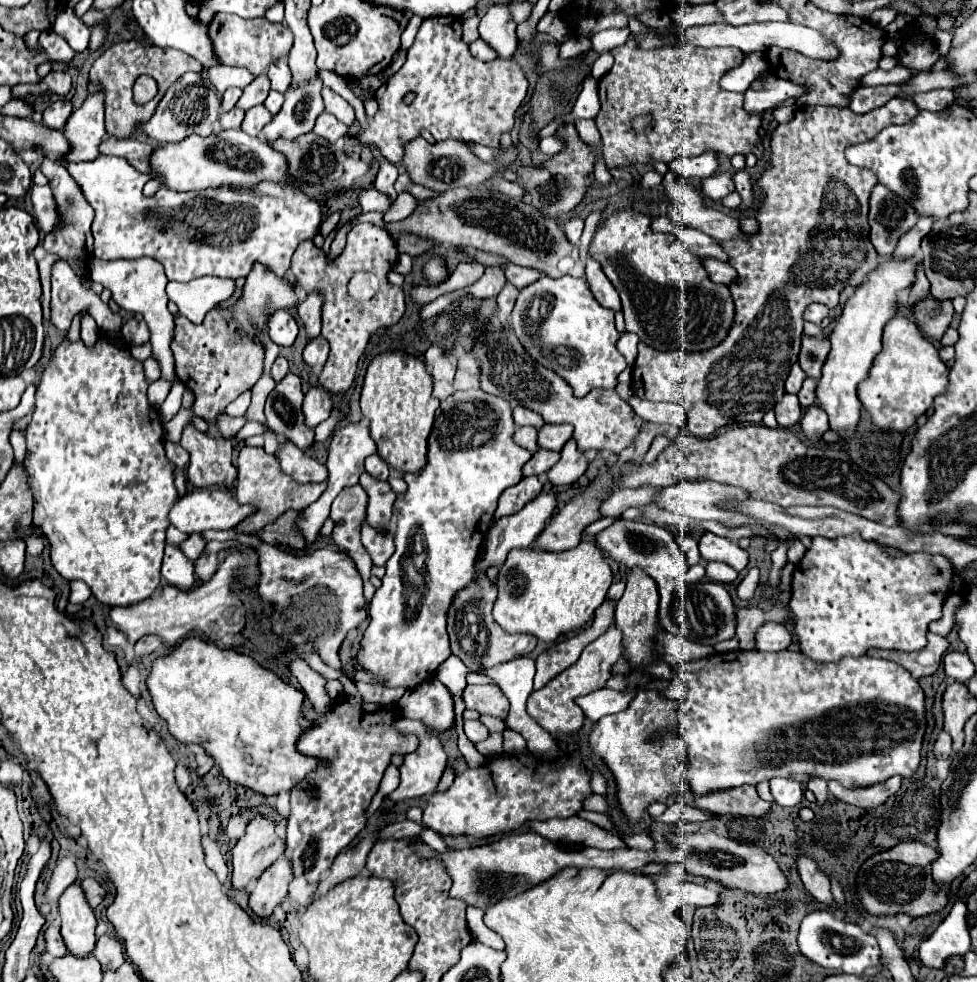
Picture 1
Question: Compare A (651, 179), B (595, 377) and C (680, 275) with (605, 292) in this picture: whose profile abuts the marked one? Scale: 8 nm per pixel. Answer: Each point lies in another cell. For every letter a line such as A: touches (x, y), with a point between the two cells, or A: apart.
A: apart
B: touches (594, 297)
C: touches (608, 279)

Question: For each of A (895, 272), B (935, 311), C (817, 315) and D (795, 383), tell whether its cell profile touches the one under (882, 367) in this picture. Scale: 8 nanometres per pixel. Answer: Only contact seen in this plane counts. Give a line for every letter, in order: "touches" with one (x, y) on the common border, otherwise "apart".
A: touches (872, 364)
B: touches (923, 333)
C: apart
D: apart

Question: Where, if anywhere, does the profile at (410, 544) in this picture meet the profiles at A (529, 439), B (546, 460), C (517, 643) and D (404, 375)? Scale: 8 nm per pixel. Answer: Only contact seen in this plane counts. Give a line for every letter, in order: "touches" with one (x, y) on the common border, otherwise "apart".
A: touches (518, 444)
B: touches (526, 464)
C: touches (446, 613)
D: touches (426, 445)

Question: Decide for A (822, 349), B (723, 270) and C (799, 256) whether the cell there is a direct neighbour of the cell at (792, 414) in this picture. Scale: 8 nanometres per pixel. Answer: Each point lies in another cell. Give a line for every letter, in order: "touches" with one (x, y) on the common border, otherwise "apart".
A: apart
B: apart
C: touches (779, 401)

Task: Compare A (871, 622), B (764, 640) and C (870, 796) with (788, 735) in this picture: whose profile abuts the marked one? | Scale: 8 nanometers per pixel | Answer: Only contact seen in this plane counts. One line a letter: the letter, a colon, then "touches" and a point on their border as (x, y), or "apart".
A: touches (831, 661)
B: touches (770, 651)
C: touches (865, 787)

